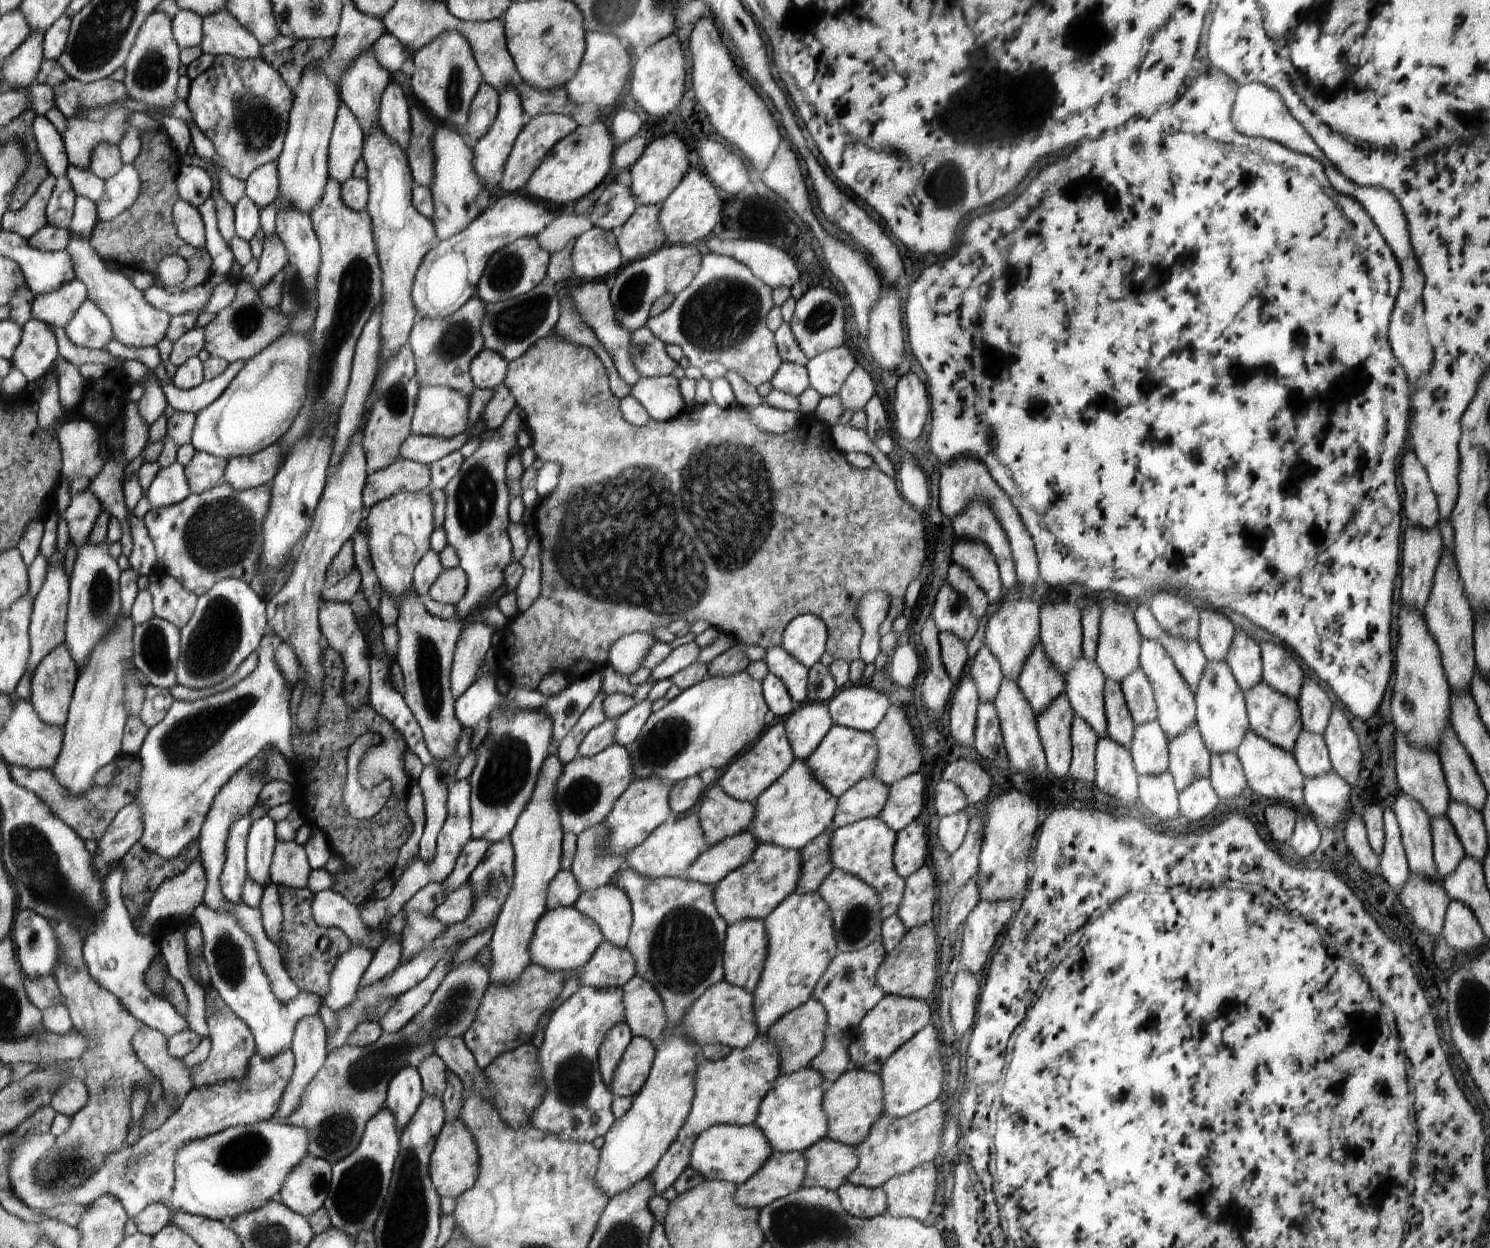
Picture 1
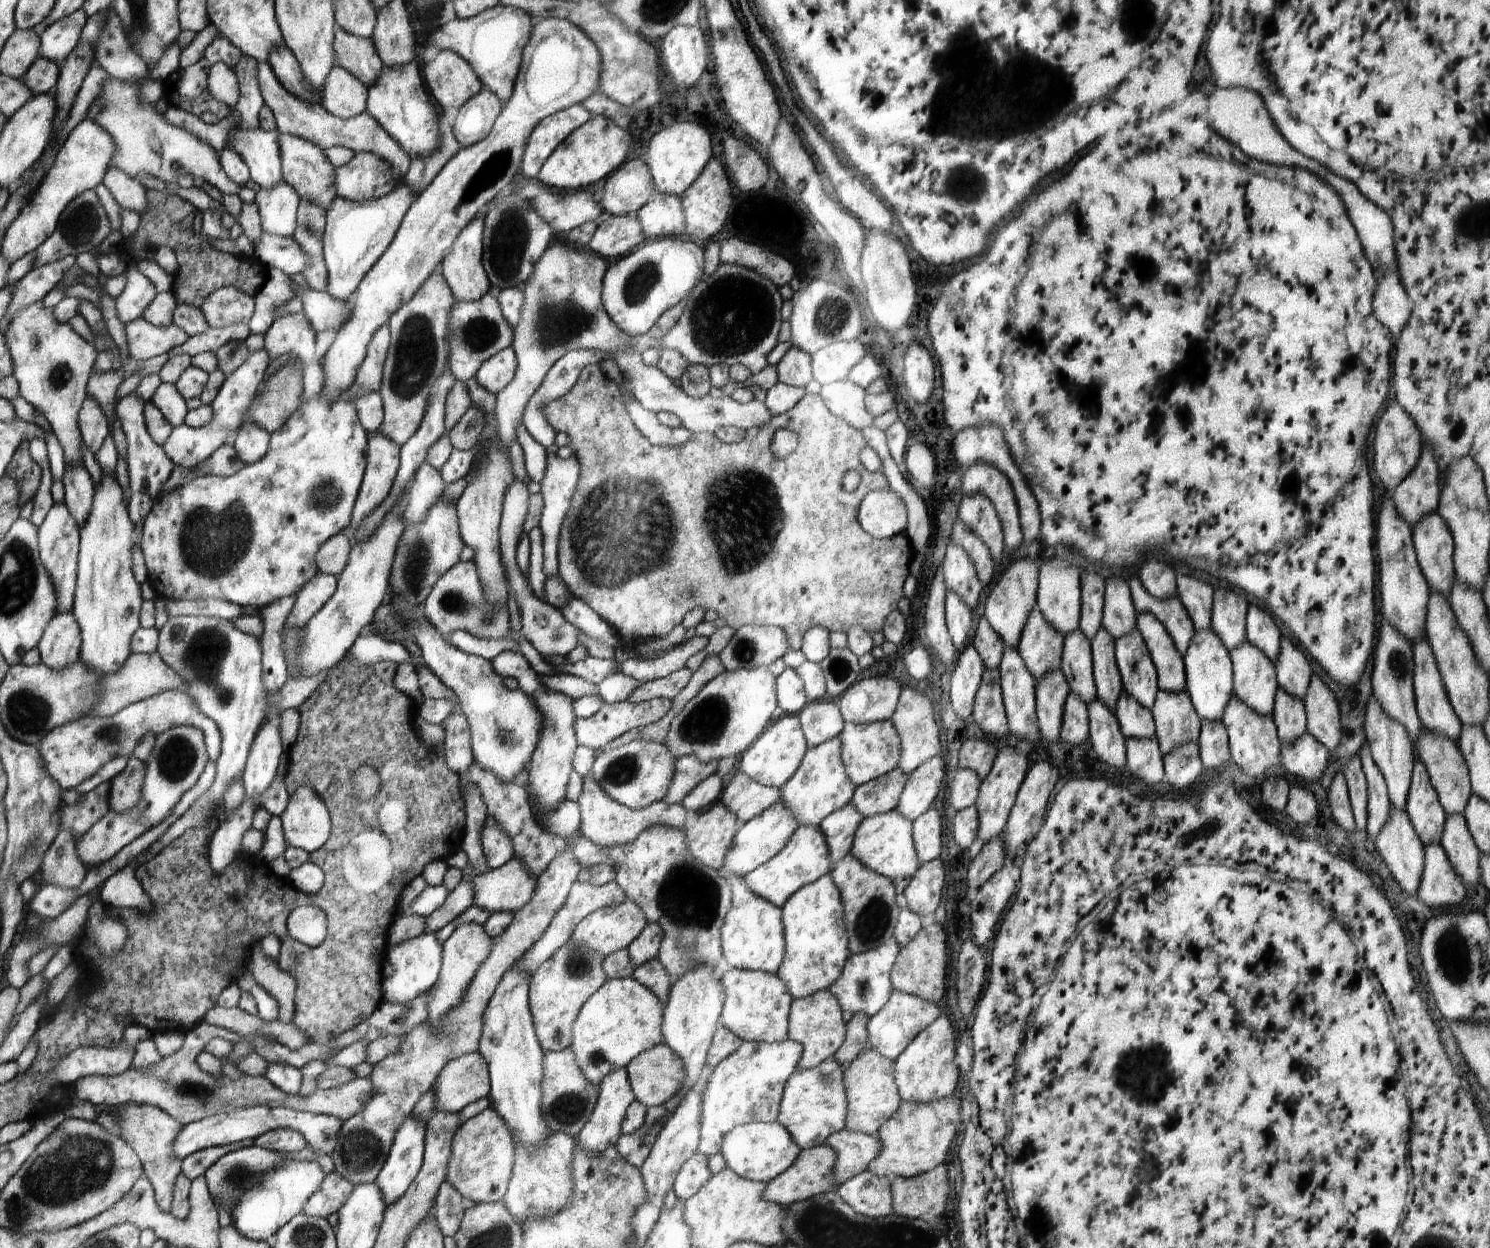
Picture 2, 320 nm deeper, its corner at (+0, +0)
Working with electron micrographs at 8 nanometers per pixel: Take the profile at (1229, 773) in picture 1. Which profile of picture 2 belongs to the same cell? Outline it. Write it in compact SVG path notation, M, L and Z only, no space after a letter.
M1201 719L1200 734L1197 738L1202 764L1206 770L1214 770L1231 758L1229 736L1220 721Z

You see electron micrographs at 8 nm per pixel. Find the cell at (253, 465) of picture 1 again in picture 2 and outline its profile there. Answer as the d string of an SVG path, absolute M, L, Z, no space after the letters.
M246 421L241 424L231 443L240 460L249 465L260 461L269 452L269 437L269 432L258 423Z

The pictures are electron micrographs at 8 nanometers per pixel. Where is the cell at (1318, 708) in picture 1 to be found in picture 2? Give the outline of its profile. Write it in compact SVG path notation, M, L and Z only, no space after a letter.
M1281 636L1275 669L1279 688L1303 700L1313 675L1312 669L1304 652L1284 636Z

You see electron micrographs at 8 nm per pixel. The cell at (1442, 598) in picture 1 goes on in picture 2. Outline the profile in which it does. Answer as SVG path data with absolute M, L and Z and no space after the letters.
M1432 511L1424 515L1412 528L1414 548L1417 554L1418 564L1430 590L1436 589L1448 596L1451 584L1455 579L1454 574L1454 541L1447 522L1437 513Z

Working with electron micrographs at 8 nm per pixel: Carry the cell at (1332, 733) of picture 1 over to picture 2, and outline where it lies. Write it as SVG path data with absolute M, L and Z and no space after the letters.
M1312 675L1303 698L1307 718L1306 731L1329 752L1341 741L1341 716L1337 700L1317 675Z

